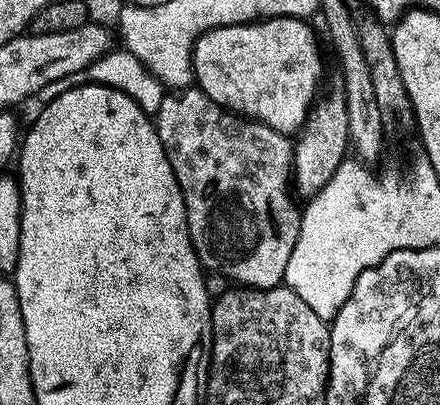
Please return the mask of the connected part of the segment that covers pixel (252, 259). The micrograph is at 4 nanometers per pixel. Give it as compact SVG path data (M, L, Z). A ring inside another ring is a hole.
M196 87L169 91L164 94L159 103L155 114L155 124L157 134L165 148L167 159L173 168L175 179L181 188L181 194L185 200L185 214L187 215L187 227L189 228L189 238L193 244L193 250L196 251L202 266L206 270L214 269L217 273L222 273L225 277L230 277L233 283L241 287L251 289L276 289L285 280L287 271L287 259L291 259L291 251L295 247L295 239L299 235L299 224L293 223L290 229L280 229L279 226L284 223L285 216L289 213L289 189L291 193L291 166L293 163L294 142L284 133L276 133L269 125L261 121L254 121L250 118L240 116L223 108L222 105L216 105L206 93L202 93Z

